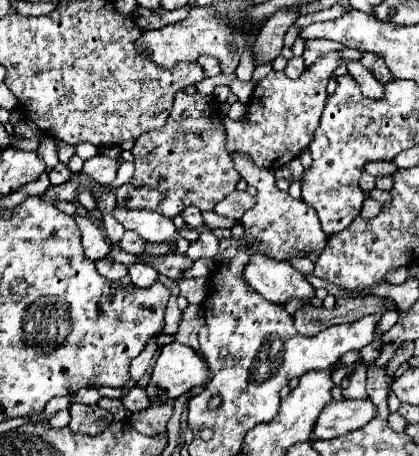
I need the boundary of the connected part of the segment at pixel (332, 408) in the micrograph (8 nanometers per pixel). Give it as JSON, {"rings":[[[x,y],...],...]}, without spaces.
{"rings":[[[332,398],[326,404],[326,408],[322,410],[320,418],[316,420],[316,426],[314,426],[310,440],[332,439],[352,430],[362,428],[362,426],[372,420],[374,412],[376,412],[376,406],[372,406],[370,400],[334,400]]]}

